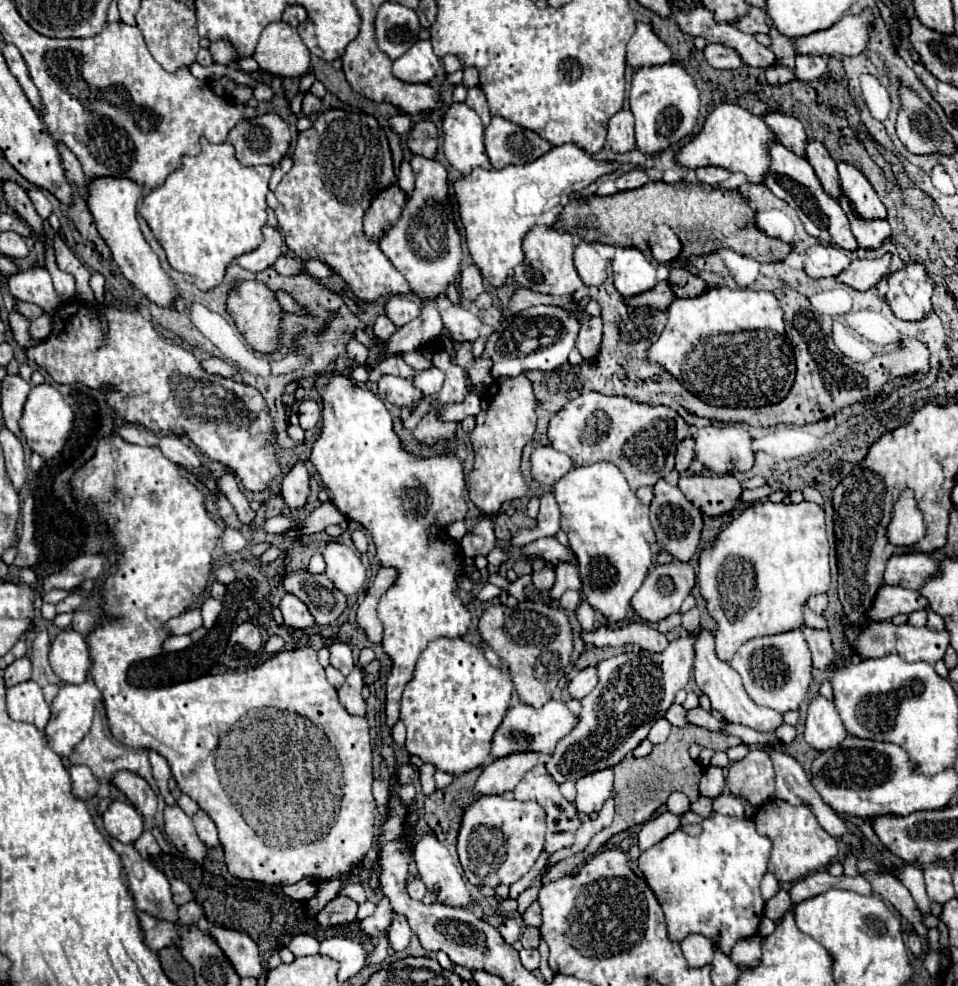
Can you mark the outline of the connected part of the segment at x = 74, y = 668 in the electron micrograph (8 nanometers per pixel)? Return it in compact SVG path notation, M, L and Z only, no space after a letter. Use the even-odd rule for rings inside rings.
M66 629L62 631L50 649L50 665L62 683L80 685L86 681L92 667L90 647L82 633Z

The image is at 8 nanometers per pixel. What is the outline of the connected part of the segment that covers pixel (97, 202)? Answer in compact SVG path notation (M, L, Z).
M96 177L88 181L88 209L94 217L96 229L106 241L106 245L112 251L114 261L118 263L124 277L138 287L150 301L162 307L174 305L176 299L176 285L170 279L170 275L160 267L158 255L150 249L146 239L142 237L138 219L136 219L136 205L138 197L142 195L142 185L136 185L136 181L126 177Z

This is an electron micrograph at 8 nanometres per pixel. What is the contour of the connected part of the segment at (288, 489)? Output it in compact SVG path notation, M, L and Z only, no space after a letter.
M296 463L282 481L282 497L290 509L300 509L306 505L310 495L310 475L304 463Z

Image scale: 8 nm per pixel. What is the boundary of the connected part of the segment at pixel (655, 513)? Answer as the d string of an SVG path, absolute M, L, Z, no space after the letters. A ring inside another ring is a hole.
M660 479L654 485L654 499L650 503L650 523L656 533L658 545L670 553L678 561L688 561L696 553L696 545L700 541L702 531L702 513L680 493L676 485L668 485L664 479Z

